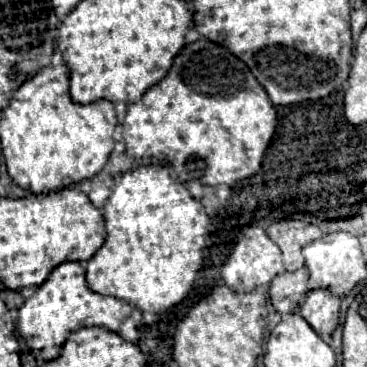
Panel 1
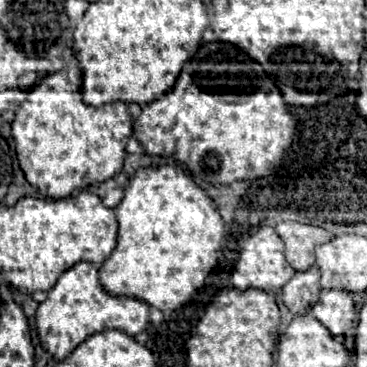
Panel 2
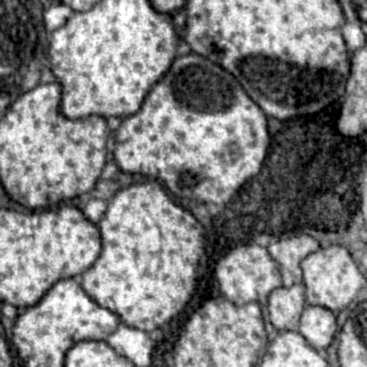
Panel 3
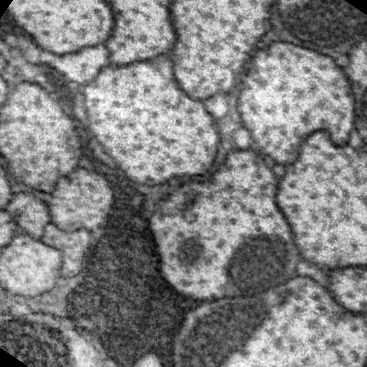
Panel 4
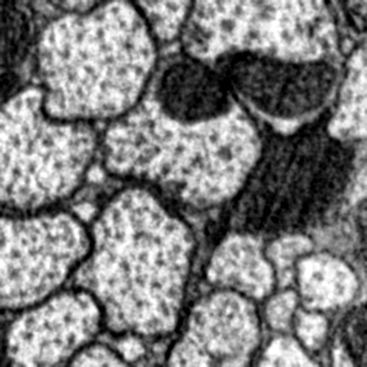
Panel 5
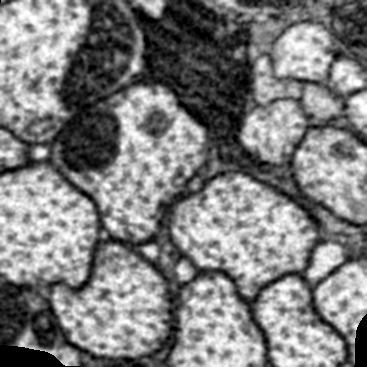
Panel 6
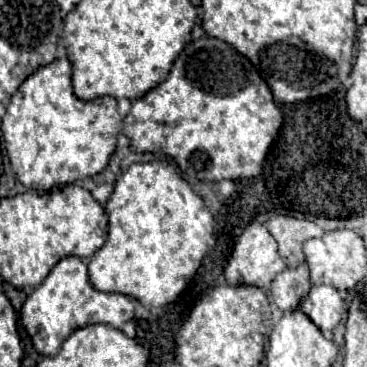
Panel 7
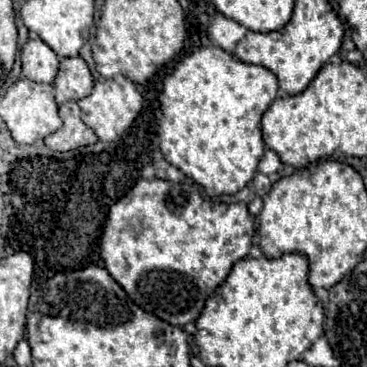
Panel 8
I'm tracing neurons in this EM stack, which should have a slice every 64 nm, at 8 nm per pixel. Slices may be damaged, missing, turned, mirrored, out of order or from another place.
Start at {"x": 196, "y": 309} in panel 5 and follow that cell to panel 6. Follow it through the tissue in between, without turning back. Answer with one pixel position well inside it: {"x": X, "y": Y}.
{"x": 333, "y": 167}

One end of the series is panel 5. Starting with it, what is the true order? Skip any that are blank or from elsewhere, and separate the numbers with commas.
5, 6, 4, 3, 8, 1, 7, 2

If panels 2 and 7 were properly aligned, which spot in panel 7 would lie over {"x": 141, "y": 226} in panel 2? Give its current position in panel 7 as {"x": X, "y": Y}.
{"x": 133, "y": 217}

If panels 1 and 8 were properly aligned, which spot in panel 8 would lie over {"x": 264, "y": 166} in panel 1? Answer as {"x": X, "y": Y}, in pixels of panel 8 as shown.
{"x": 104, "y": 207}

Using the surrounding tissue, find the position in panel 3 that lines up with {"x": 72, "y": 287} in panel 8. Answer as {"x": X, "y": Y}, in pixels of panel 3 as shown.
{"x": 302, "y": 96}

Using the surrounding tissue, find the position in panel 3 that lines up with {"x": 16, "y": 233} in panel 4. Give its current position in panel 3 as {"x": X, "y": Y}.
{"x": 308, "y": 311}

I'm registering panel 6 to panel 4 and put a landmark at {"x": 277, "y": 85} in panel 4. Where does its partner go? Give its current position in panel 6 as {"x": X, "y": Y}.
{"x": 135, "y": 309}

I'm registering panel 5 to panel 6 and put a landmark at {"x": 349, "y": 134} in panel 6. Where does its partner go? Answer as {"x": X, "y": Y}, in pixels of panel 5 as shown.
{"x": 257, "y": 340}

